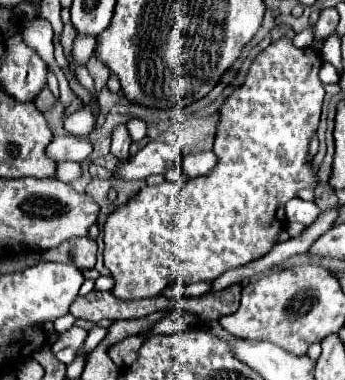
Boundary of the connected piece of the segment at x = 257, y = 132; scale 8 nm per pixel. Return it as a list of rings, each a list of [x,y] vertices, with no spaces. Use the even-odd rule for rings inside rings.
[[[282,36],[280,40],[272,42],[250,64],[250,70],[246,74],[246,82],[242,86],[236,86],[218,110],[220,120],[216,126],[216,140],[214,140],[214,148],[212,148],[218,162],[212,168],[212,172],[208,176],[190,178],[184,184],[174,184],[174,182],[166,180],[160,186],[144,186],[138,194],[130,196],[124,206],[120,206],[108,214],[106,224],[104,224],[104,266],[110,270],[110,274],[114,278],[114,288],[110,292],[118,300],[138,300],[138,298],[150,298],[150,296],[154,298],[170,284],[212,282],[230,268],[238,268],[238,266],[244,266],[256,258],[262,258],[278,244],[278,236],[284,230],[284,222],[286,222],[286,212],[284,212],[286,202],[296,198],[300,190],[316,190],[316,186],[318,186],[318,170],[314,168],[314,162],[308,160],[308,148],[310,148],[310,140],[316,134],[318,124],[320,124],[320,108],[322,108],[322,98],[324,98],[324,84],[318,78],[320,68],[322,68],[322,54],[316,48],[296,48],[294,40],[290,36]]]

